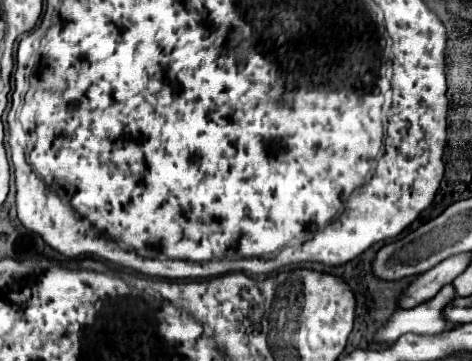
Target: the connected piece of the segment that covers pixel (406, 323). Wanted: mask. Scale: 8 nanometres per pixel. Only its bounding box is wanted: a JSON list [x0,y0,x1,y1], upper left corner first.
[374,286,454,344]

